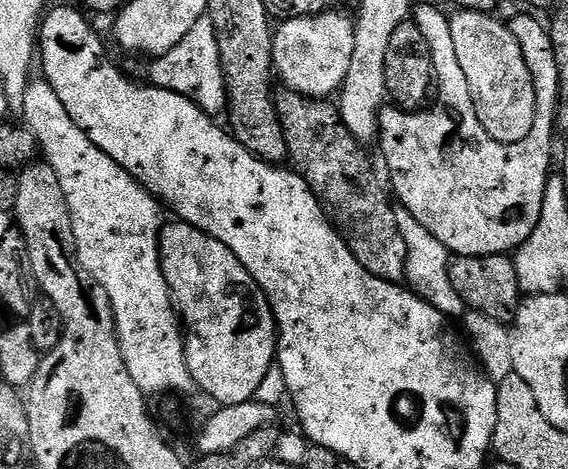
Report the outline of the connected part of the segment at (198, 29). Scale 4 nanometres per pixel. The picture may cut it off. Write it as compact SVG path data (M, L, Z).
M199 23L192 27L188 35L172 51L163 57L155 57L149 62L149 84L156 89L167 89L173 93L184 95L195 101L202 110L211 115L218 115L226 108L226 80L222 74L220 51L214 40L214 29L209 23Z

